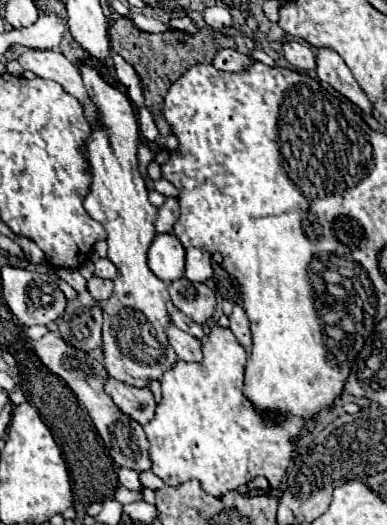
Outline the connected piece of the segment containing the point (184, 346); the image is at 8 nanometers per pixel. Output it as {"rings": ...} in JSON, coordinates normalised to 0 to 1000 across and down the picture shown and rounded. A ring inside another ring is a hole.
{"rings":[[[450,615],[429,619],[429,642],[444,665],[455,669],[460,684],[470,688],[517,688],[522,684],[522,650],[475,634]]]}

